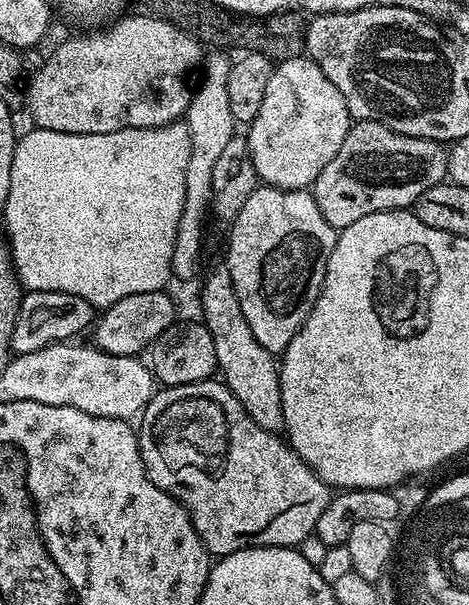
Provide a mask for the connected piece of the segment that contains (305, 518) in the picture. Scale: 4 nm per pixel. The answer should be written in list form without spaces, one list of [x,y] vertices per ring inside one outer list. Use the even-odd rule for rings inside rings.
[[[211,379],[209,381],[197,381],[187,385],[172,385],[162,387],[150,398],[145,409],[140,414],[140,422],[136,432],[138,434],[138,446],[142,462],[146,468],[148,479],[156,487],[160,487],[168,495],[172,495],[188,511],[196,531],[200,535],[202,544],[206,547],[206,552],[215,558],[226,557],[230,553],[235,553],[241,549],[249,549],[251,545],[284,545],[287,547],[301,546],[302,541],[307,536],[313,534],[316,523],[320,519],[320,514],[324,512],[324,507],[328,507],[332,496],[331,486],[322,482],[316,474],[306,465],[298,452],[290,448],[289,444],[278,433],[264,431],[264,427],[256,427],[256,423],[240,407],[240,403],[232,395],[232,391],[221,380]]]

